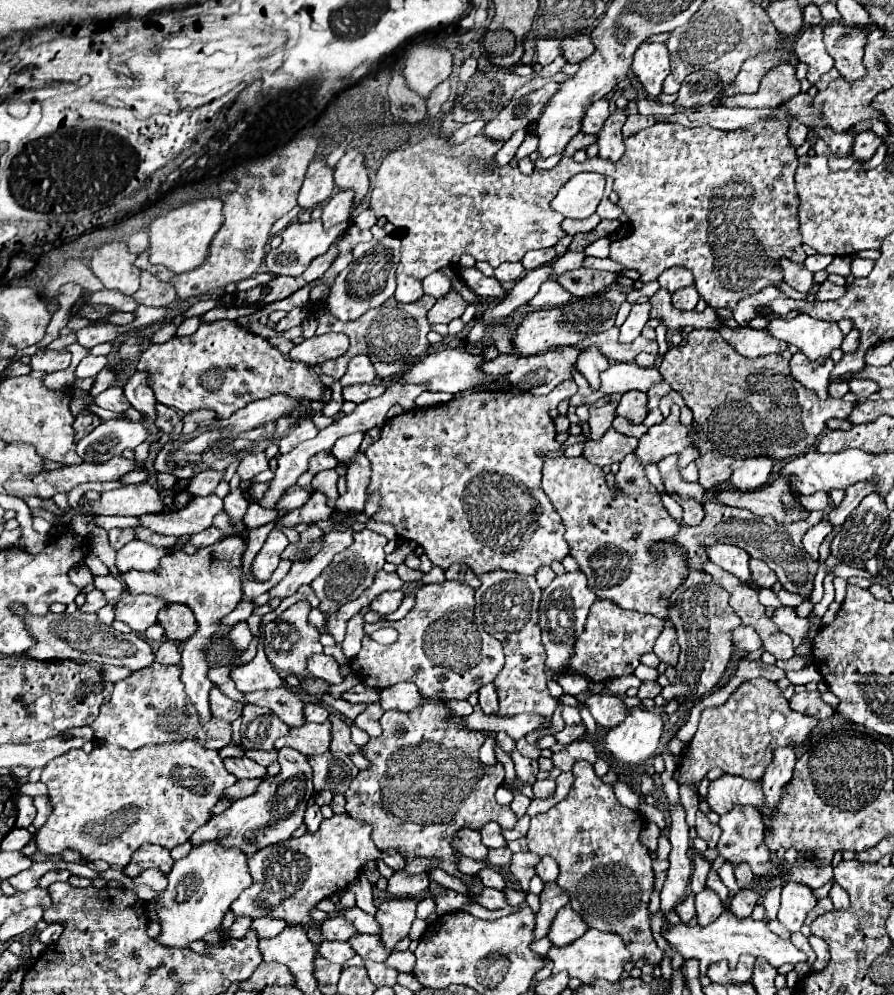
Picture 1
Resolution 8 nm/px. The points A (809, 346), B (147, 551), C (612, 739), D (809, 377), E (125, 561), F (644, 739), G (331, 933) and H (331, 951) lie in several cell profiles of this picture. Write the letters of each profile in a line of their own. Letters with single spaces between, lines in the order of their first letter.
A
B E
C F
D
G
H

